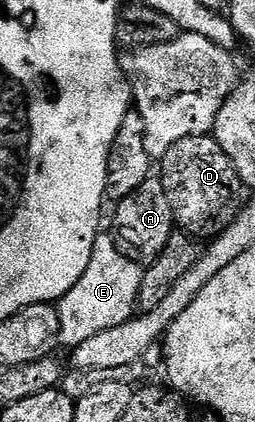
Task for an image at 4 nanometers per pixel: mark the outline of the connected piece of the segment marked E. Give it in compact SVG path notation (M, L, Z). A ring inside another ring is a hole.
M101 235L97 238L85 275L81 275L79 282L57 302L61 319L60 346L80 345L85 343L85 339L97 335L97 331L105 331L109 327L117 327L121 323L132 320L139 303L143 274L144 270L140 262L130 261L119 250L114 236Z

